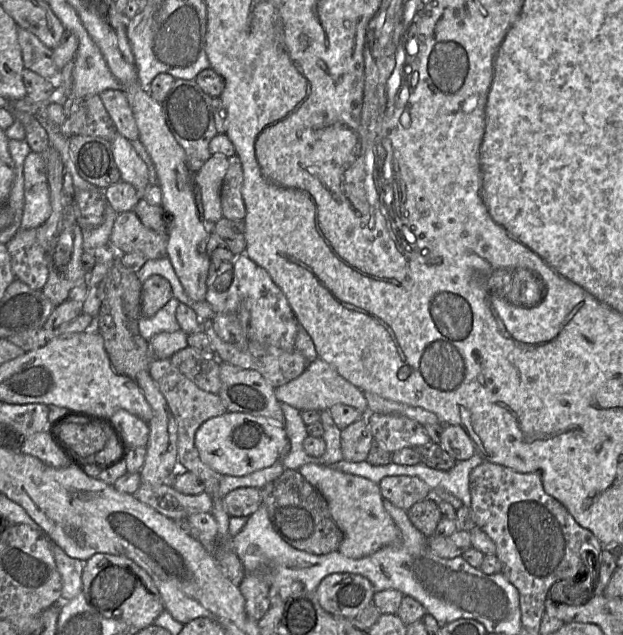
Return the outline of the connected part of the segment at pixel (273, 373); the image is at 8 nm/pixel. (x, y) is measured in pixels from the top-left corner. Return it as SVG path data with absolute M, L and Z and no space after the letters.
M212 319L203 320L203 330L207 334L212 349L220 362L238 366L243 369L255 370L275 389L299 377L309 363L311 363L297 350L286 352L254 341L248 341L246 349L239 349L234 345L223 341L217 335L213 328Z

